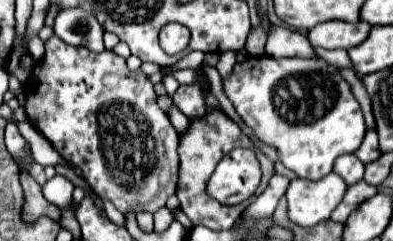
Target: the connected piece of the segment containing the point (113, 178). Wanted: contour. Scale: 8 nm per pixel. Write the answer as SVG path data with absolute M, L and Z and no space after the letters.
M51 36L45 44L45 56L33 66L25 82L25 112L35 130L39 130L65 160L83 172L95 194L109 200L123 214L155 214L165 206L167 198L175 194L179 180L179 134L171 128L167 114L157 106L157 94L149 78L141 70L131 72L125 58L111 50L95 54Z

